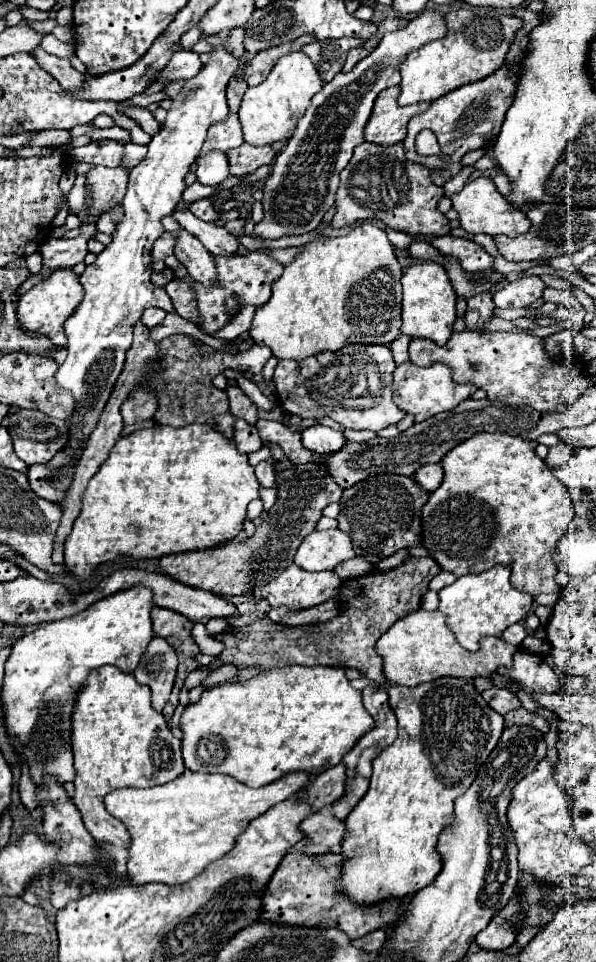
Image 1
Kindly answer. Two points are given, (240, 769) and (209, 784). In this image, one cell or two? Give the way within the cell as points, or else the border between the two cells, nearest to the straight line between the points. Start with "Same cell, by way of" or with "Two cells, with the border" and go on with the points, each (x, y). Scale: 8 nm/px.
Two cells, with the border (185, 768), (193, 772), (230, 775), (230, 777), (234, 777), (240, 783), (253, 788), (263, 787), (290, 773), (295, 773)

